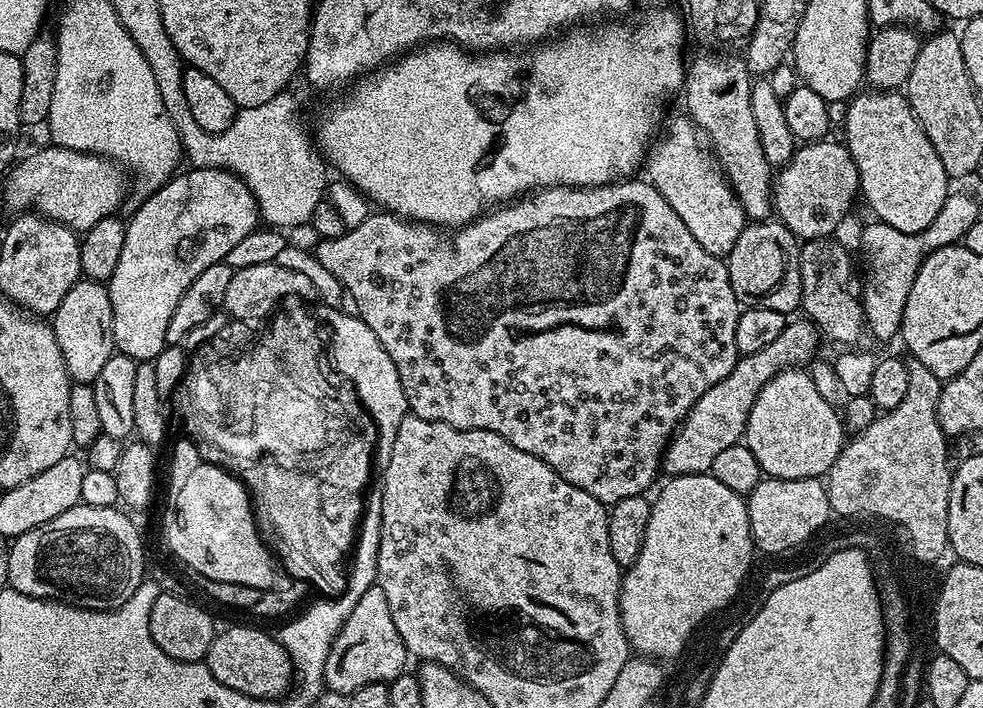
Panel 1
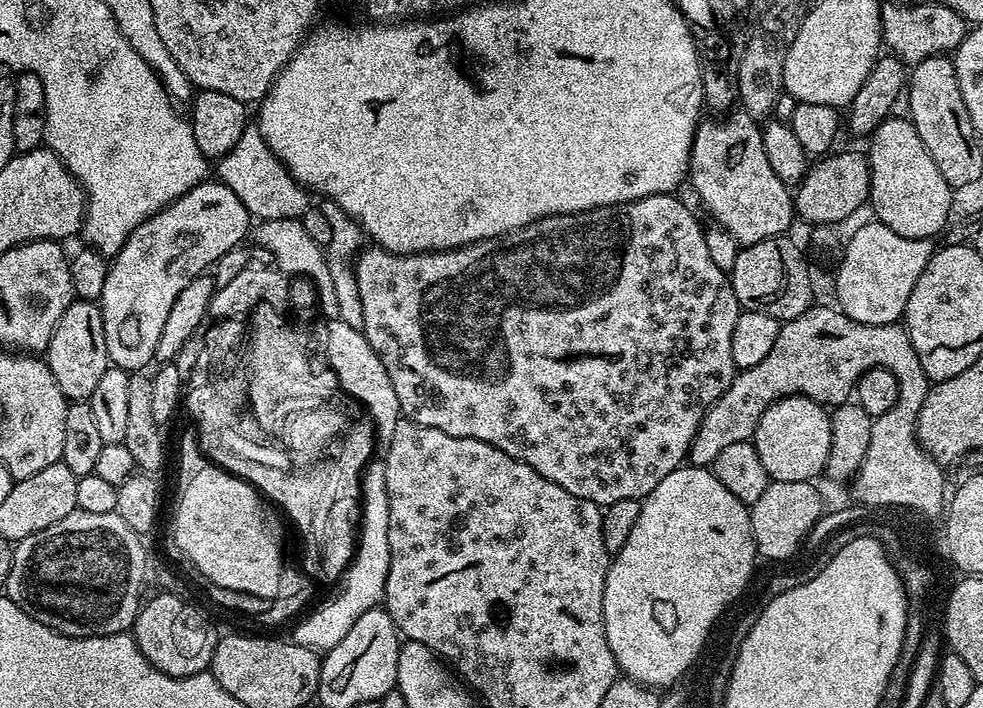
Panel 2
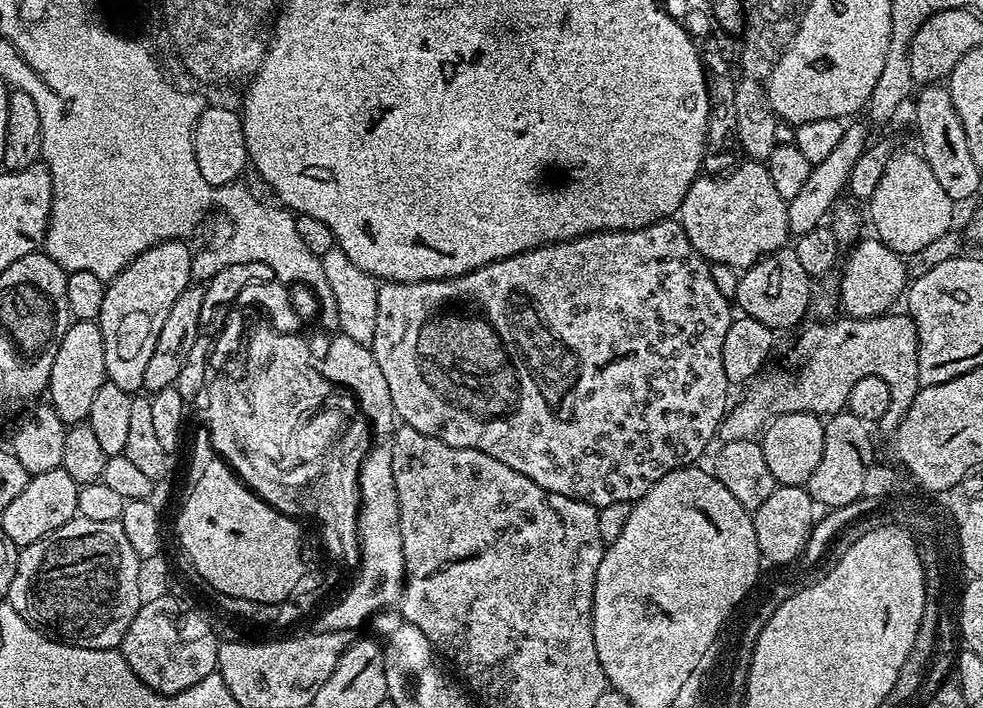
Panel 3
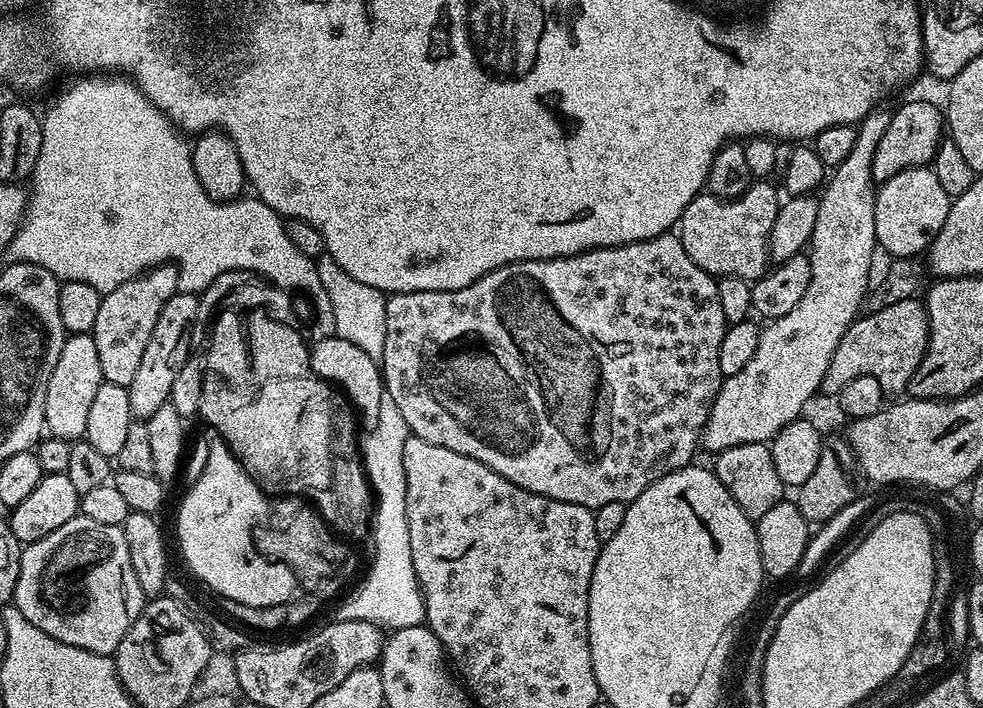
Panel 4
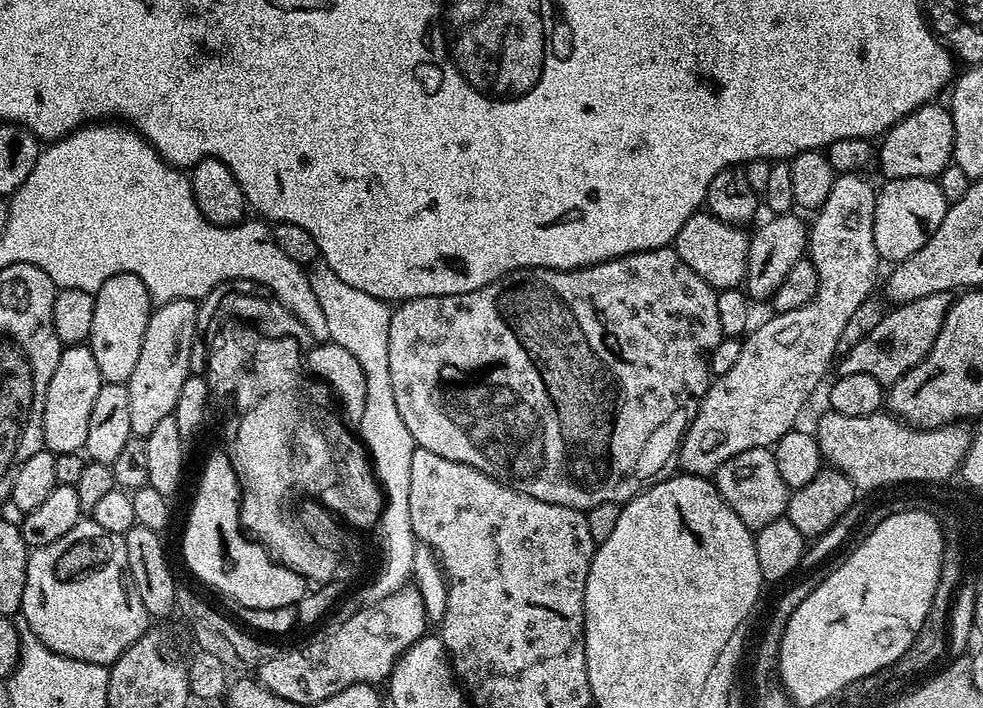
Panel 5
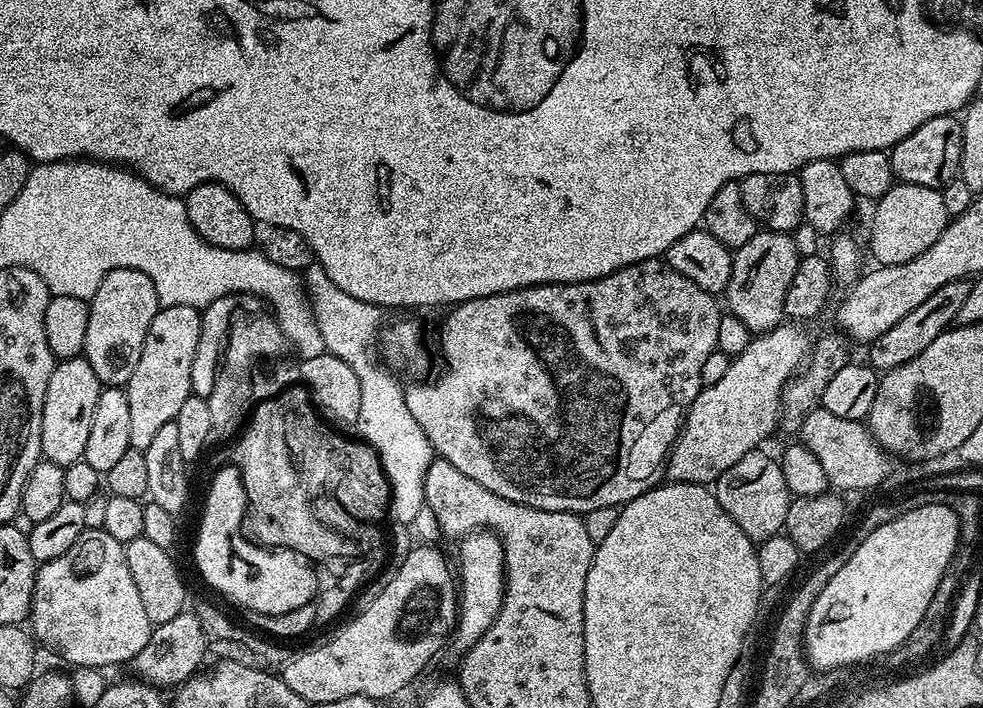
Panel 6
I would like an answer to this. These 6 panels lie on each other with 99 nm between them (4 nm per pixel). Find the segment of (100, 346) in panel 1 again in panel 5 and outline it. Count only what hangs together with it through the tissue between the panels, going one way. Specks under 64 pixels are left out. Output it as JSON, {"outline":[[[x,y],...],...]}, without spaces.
{"outline":[[[87,343],[69,344],[61,351],[58,366],[50,377],[50,386],[46,386],[46,402],[42,410],[43,447],[47,451],[65,456],[83,449],[94,398],[98,398],[98,390],[104,383],[98,362],[94,362],[94,354]]]}

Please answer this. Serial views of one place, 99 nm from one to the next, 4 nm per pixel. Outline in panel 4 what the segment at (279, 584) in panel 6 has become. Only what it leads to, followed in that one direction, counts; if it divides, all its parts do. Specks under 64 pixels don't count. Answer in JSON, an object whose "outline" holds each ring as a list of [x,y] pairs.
{"outline":[[[213,438],[208,444],[204,469],[185,494],[176,516],[176,536],[189,570],[220,598],[242,602],[242,606],[286,605],[298,592],[291,569],[260,556],[252,544],[252,512],[262,511],[264,500],[260,485],[248,475],[227,444]]]}

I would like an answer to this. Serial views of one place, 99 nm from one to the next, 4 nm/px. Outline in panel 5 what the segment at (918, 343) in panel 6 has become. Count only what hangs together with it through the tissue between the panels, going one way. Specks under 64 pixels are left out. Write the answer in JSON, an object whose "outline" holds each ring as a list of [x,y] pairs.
{"outline":[[[939,292],[926,294],[926,298],[918,298],[914,302],[897,304],[889,307],[884,317],[874,330],[862,337],[853,349],[841,355],[838,360],[839,375],[870,374],[870,378],[878,378],[878,382],[890,386],[904,372],[910,371],[934,346],[934,338],[938,338],[938,330],[942,330],[942,322],[950,310],[953,293]]]}

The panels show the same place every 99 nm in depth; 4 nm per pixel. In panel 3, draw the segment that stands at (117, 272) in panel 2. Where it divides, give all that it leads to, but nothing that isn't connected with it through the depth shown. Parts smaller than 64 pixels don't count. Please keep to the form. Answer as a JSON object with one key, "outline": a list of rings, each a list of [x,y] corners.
{"outline":[[[183,239],[166,240],[156,244],[138,258],[131,260],[119,274],[105,287],[102,298],[99,325],[102,330],[102,350],[106,350],[106,380],[107,383],[119,386],[129,394],[136,394],[144,388],[146,365],[154,355],[154,342],[158,342],[158,334],[162,331],[162,322],[166,322],[166,314],[170,306],[174,306],[178,294],[193,283],[192,258],[193,249],[188,249]]]}

